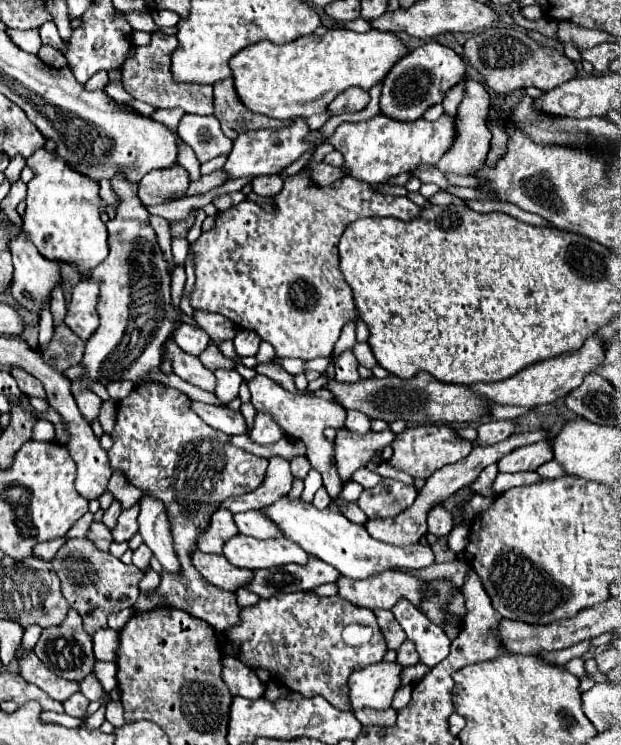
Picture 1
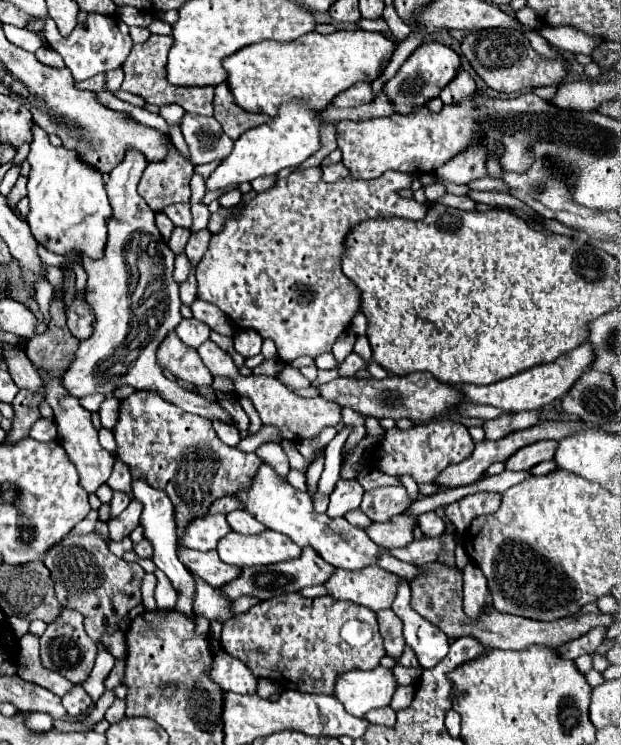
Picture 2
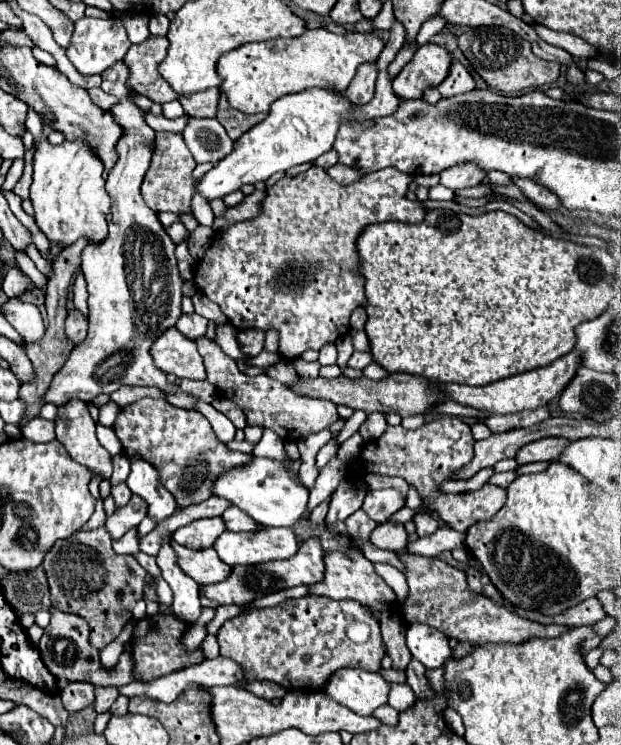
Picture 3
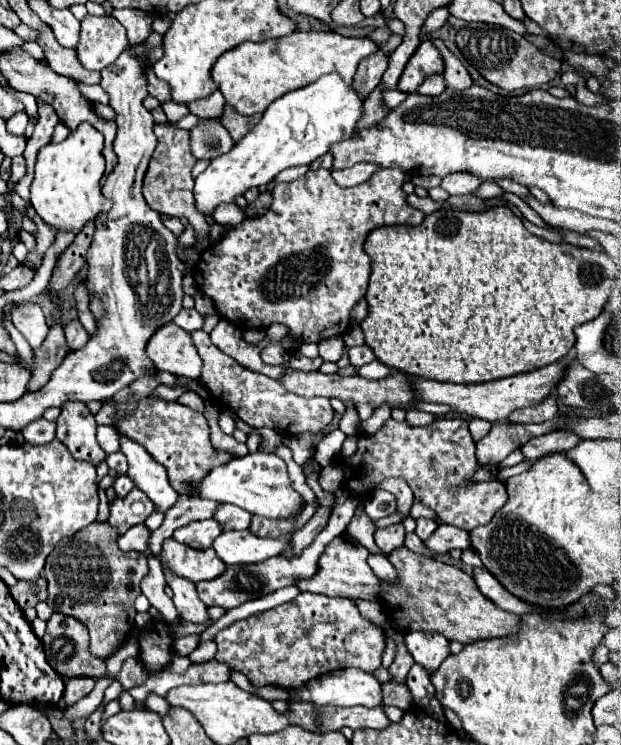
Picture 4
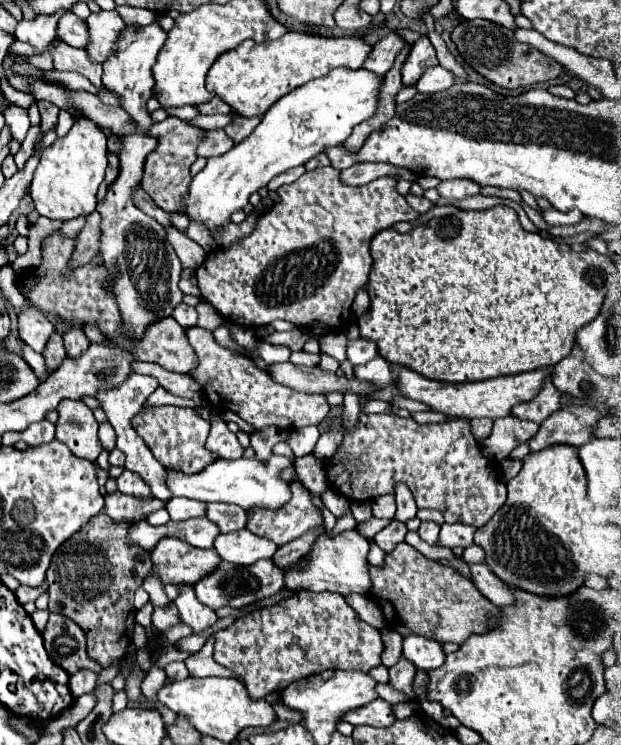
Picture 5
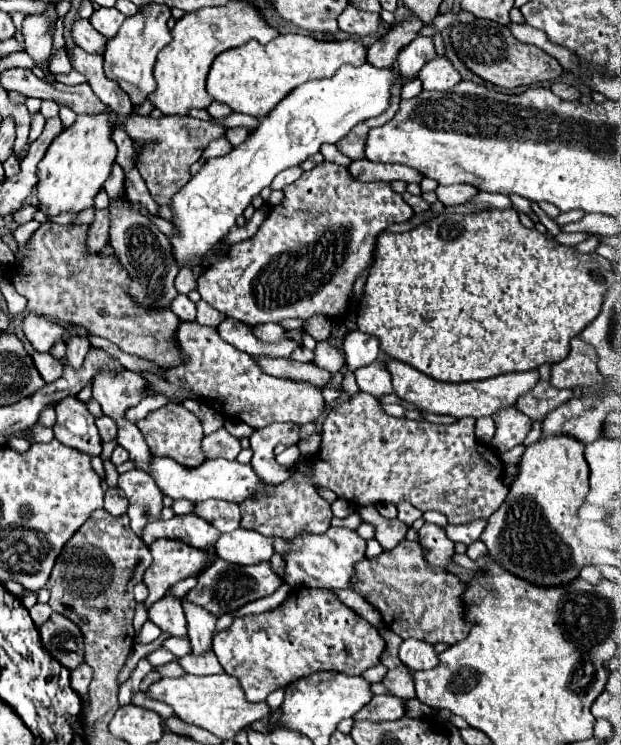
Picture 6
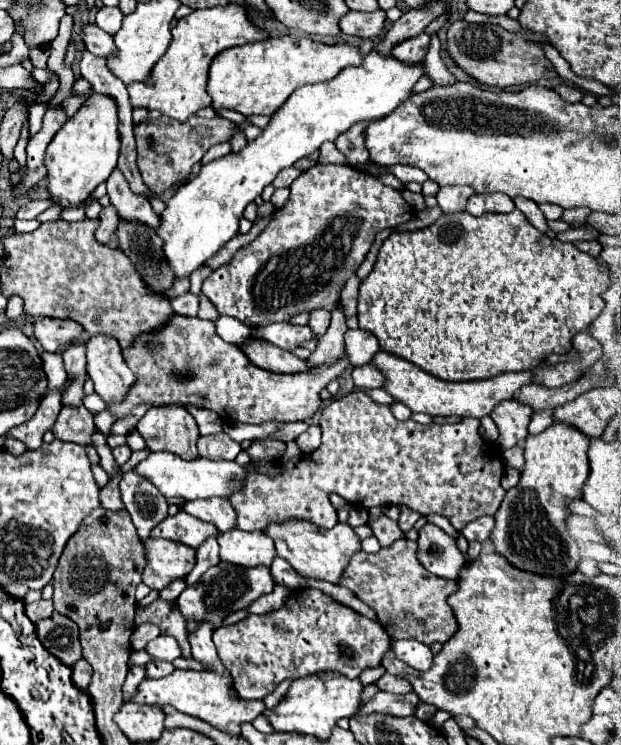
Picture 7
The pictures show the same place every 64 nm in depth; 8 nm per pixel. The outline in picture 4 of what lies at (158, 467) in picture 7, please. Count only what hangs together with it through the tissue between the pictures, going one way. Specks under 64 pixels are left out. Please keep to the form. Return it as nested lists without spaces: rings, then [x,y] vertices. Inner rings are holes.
[[[256,452],[256,454],[246,454],[242,458],[232,458],[230,462],[216,466],[208,472],[208,476],[198,482],[196,486],[184,484],[190,496],[198,498],[208,498],[214,502],[228,502],[234,506],[240,506],[248,510],[250,514],[266,516],[266,518],[286,518],[294,514],[302,506],[302,496],[292,488],[288,472],[286,472],[286,462],[278,458],[276,454],[266,454],[266,452]]]

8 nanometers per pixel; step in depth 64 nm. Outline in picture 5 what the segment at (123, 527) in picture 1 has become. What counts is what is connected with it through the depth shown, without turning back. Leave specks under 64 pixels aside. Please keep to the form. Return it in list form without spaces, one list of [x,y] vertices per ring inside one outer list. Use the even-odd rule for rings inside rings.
[[[114,492],[106,494],[106,506],[104,512],[110,518],[132,522],[134,518],[144,518],[148,514],[166,507],[166,502],[153,498],[152,500],[140,500],[139,498],[130,498],[128,494]]]

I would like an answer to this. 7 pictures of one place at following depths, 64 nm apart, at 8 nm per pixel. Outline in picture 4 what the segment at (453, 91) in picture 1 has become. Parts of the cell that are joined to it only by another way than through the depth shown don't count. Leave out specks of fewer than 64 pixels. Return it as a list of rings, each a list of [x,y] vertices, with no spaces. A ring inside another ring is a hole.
[[[432,38],[432,44],[438,48],[442,60],[444,60],[444,78],[446,78],[446,88],[450,90],[464,90],[472,86],[472,78],[468,70],[462,66],[462,62],[444,46],[442,40]]]

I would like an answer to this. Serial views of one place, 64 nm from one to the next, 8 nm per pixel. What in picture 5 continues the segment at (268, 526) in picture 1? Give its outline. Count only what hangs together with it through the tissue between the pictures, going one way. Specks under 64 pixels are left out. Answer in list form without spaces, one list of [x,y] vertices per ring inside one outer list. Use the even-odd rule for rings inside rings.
[[[206,502],[206,518],[214,522],[220,528],[220,532],[234,532],[246,526],[246,510],[234,504]]]

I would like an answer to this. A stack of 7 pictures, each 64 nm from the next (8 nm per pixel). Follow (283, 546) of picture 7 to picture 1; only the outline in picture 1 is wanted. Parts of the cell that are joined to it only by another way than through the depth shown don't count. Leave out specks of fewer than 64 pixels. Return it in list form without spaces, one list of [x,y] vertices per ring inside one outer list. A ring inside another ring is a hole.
[[[384,570],[364,580],[352,580],[340,576],[336,580],[336,586],[338,586],[338,596],[352,602],[354,606],[362,606],[370,610],[376,608],[390,610],[398,602],[398,598],[406,598],[414,606],[418,606],[420,600],[424,598],[426,582],[402,572]]]

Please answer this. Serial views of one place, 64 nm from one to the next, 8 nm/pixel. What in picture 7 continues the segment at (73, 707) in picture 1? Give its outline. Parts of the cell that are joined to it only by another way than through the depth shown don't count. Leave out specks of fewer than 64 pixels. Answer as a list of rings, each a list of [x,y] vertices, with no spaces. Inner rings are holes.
[[[80,658],[74,666],[72,666],[72,680],[74,684],[80,688],[80,690],[86,690],[86,686],[90,684],[90,678],[92,678],[92,666]]]

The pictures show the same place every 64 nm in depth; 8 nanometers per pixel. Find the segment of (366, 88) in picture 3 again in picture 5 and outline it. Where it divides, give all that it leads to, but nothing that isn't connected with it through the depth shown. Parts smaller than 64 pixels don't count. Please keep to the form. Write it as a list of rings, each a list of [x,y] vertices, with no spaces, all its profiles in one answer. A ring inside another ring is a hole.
[[[392,32],[388,36],[384,36],[382,40],[378,40],[374,44],[374,48],[368,54],[366,62],[362,64],[362,68],[372,70],[376,74],[386,74],[392,68],[396,56],[404,50],[404,46],[406,46],[406,40],[398,32]]]

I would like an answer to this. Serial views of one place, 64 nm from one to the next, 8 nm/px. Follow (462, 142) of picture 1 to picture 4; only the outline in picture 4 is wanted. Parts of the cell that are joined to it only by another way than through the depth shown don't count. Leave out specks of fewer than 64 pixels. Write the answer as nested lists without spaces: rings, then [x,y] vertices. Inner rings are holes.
[[[450,174],[450,176],[446,176],[446,178],[442,180],[440,186],[442,186],[450,196],[454,196],[454,194],[462,196],[462,194],[474,194],[474,192],[478,190],[480,182],[478,182],[478,178],[474,178],[474,176],[470,176],[470,174]]]

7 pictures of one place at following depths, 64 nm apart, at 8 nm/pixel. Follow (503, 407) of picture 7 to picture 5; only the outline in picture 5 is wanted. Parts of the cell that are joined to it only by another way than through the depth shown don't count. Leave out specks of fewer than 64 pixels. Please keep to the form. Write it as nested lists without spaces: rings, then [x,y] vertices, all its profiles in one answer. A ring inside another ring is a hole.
[[[514,414],[502,416],[494,420],[492,434],[482,442],[482,450],[486,456],[494,458],[496,462],[508,458],[508,454],[522,442],[530,440],[538,432],[538,424],[530,420],[522,420]]]

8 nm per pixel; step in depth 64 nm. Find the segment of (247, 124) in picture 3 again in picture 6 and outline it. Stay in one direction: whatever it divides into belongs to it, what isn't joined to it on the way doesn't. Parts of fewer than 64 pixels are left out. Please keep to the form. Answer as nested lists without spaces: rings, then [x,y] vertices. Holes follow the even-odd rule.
[[[230,128],[226,132],[226,138],[230,140],[232,146],[240,146],[248,138],[248,128]]]

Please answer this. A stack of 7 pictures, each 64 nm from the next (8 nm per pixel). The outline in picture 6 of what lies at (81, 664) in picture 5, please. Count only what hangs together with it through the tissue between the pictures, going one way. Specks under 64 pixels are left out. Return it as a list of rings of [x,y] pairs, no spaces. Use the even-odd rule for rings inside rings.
[[[52,612],[50,620],[44,622],[38,632],[44,648],[68,670],[74,670],[80,662],[84,662],[82,632],[66,616]]]

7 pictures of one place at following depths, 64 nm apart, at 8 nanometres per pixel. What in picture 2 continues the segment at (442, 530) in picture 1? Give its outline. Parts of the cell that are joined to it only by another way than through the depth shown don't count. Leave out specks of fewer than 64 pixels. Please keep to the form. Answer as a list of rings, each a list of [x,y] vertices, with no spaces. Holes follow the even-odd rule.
[[[426,512],[418,516],[418,526],[424,536],[438,536],[444,532],[444,520],[438,518],[434,512]]]

